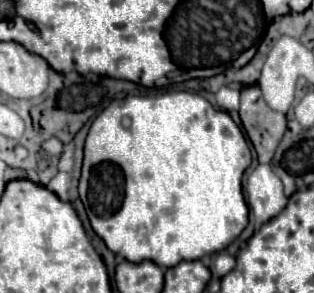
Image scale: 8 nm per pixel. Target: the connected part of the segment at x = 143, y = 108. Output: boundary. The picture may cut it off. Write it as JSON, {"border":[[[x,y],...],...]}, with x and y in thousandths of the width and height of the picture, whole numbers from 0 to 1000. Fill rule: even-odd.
{"border":[[[535,311],[490,331],[401,331],[389,345],[369,338],[293,413],[268,495],[268,563],[261,563],[261,604],[248,645],[280,747],[293,761],[293,782],[306,788],[312,809],[325,809],[325,823],[357,863],[376,863],[420,898],[446,898],[471,884],[510,911],[554,911],[573,884],[643,884],[650,870],[713,857],[771,795],[771,782],[790,761],[790,700],[771,666],[771,597],[790,570],[796,570],[796,509],[783,468],[726,386],[688,379],[643,324],[592,317],[592,311]]]}

